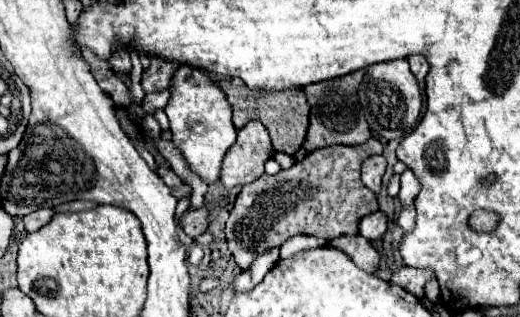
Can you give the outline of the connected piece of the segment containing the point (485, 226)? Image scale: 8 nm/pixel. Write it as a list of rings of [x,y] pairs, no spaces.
[[[474,211],[469,218],[470,227],[477,232],[492,232],[500,217],[494,211]]]

